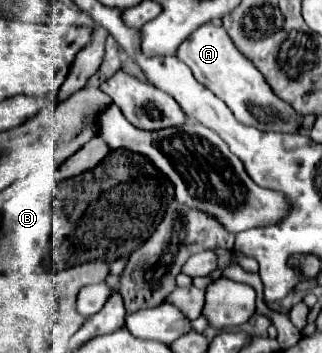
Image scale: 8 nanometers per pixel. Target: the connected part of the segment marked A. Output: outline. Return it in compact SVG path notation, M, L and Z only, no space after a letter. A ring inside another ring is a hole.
M213 23L201 25L195 33L191 33L187 41L183 41L183 45L177 49L177 57L185 65L189 65L195 79L199 79L221 101L225 101L225 105L235 113L235 117L239 117L239 121L263 131L305 133L301 131L299 113L273 93L261 71L235 47L223 27L215 27Z

